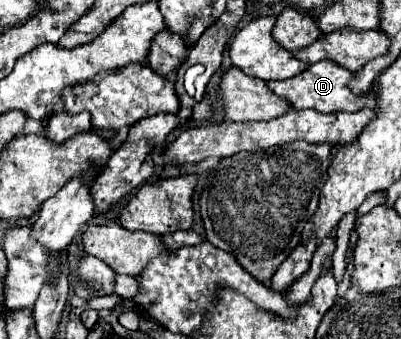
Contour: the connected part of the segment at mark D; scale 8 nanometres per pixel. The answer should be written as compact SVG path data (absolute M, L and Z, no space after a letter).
M319 61L315 65L309 65L303 73L299 73L297 77L293 79L283 79L283 81L271 81L269 87L285 97L291 107L295 109L317 109L317 111L323 111L323 113L335 113L335 111L361 111L363 107L367 107L371 101L377 99L377 93L375 93L375 83L371 85L371 89L367 89L367 93L353 93L349 89L349 83L351 79L355 77L353 71L349 69L343 69L341 65L337 65L335 61Z

